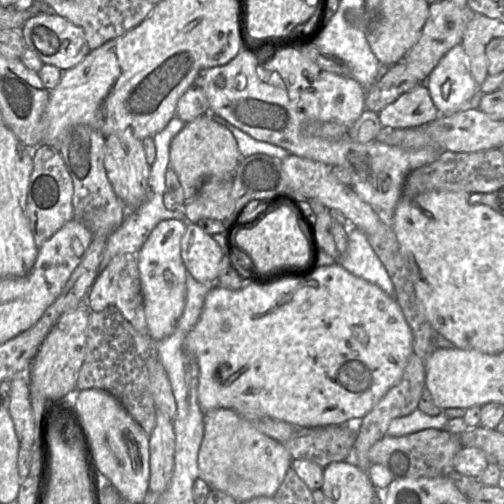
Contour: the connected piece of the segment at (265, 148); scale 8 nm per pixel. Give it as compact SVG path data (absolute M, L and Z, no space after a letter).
M211 112L211 118L217 123L225 126L235 137L238 145L240 155L245 158L253 154L267 154L272 157L283 159L290 155L286 149L276 146L274 144L257 140L245 133L241 129L235 127L225 119Z

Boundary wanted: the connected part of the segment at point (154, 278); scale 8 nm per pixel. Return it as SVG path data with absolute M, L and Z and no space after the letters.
M183 220L161 221L139 250L139 274L147 329L155 341L175 331L185 307L187 269L181 258L181 239L186 228L187 223Z

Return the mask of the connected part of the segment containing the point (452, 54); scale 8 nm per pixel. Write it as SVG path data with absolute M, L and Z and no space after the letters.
M461 44L442 57L425 84L440 115L467 109L467 103L479 90Z

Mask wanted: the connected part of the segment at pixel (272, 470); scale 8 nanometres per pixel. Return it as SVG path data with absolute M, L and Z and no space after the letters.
M212 409L204 414L203 424L198 469L205 483L211 489L229 494L238 503L259 496L273 496L293 460L283 444L259 431L233 409Z

